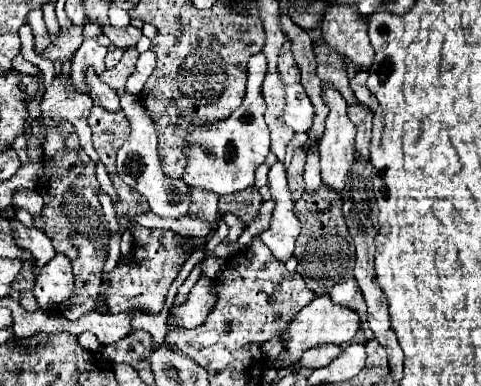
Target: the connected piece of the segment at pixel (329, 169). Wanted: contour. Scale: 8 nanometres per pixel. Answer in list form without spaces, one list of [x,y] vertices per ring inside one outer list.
[[[322,84],[322,90],[324,90],[324,102],[328,104],[330,112],[326,116],[326,130],[320,138],[320,170],[322,170],[322,184],[332,190],[332,192],[342,192],[344,190],[344,184],[348,180],[348,174],[350,174],[350,166],[354,164],[356,160],[356,150],[354,150],[354,136],[356,136],[356,126],[350,122],[346,110],[348,110],[348,104],[346,100],[330,86],[330,84]]]

